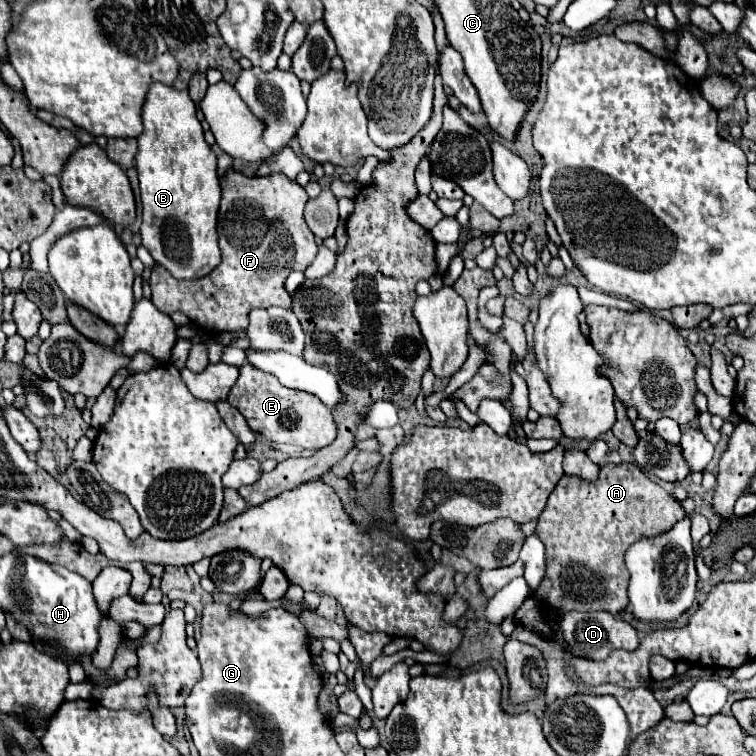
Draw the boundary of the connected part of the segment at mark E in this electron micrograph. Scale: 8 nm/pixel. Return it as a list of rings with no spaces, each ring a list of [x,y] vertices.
[[[249,363],[239,367],[239,379],[231,387],[227,401],[241,411],[253,431],[263,433],[275,443],[291,443],[301,445],[303,449],[317,451],[335,441],[337,423],[329,407],[325,407],[311,393],[295,391],[281,385],[275,377],[271,377],[271,373],[265,373]]]

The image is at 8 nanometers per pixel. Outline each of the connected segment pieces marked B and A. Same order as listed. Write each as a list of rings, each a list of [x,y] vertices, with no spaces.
[[[153,83],[147,91],[141,119],[143,133],[137,137],[139,151],[135,155],[135,167],[141,183],[143,245],[151,251],[153,259],[163,265],[175,279],[199,279],[209,275],[219,263],[221,253],[217,247],[217,209],[221,201],[221,187],[217,177],[217,157],[203,139],[203,129],[197,119],[197,107],[187,91],[177,91],[163,83]]]
[[[633,463],[603,465],[595,483],[561,477],[537,521],[537,537],[547,549],[547,573],[535,597],[561,613],[573,609],[621,613],[629,603],[629,573],[623,563],[627,547],[641,537],[671,529],[683,517],[681,503]]]

